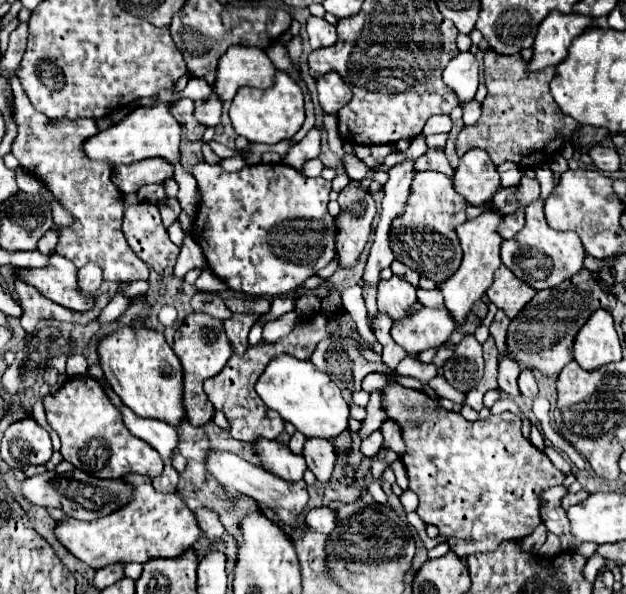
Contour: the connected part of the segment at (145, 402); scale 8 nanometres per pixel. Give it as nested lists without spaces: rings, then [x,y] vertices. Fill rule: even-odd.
[[[126,326],[126,332],[120,332],[120,336],[100,338],[98,358],[106,382],[132,412],[178,426],[178,422],[184,418],[182,366],[162,332],[146,326]]]

